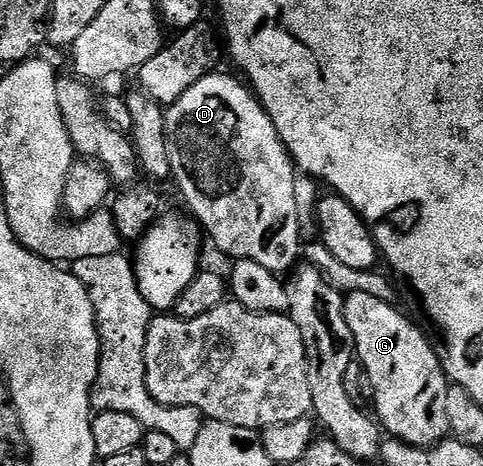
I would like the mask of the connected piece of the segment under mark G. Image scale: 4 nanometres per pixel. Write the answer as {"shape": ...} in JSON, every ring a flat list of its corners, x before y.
{"shape":[[356,291,344,300,346,325,350,325,354,355,374,385,372,399,376,404,375,418,391,438,400,439,411,447,434,447,449,438,450,417,446,417,446,393,450,386,448,374,444,372,441,356,432,348,432,343,399,311,384,299,368,291]]}

